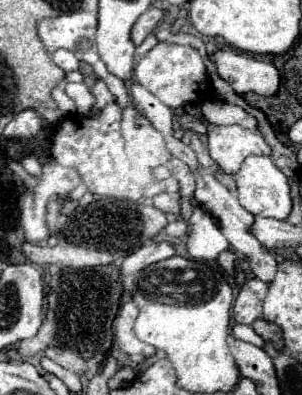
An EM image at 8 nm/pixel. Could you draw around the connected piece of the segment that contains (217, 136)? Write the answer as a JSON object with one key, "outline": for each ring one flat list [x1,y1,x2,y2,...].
{"outline":[[199,113,199,119,207,125,207,149,209,149,209,155,215,159,215,163,229,175,235,175,239,171,239,165,243,163,245,157,249,155,271,155,271,149,267,145,267,141,263,139,261,133,257,131,249,131,249,129,243,129,239,125,213,125,209,121,203,119,203,115]]}

